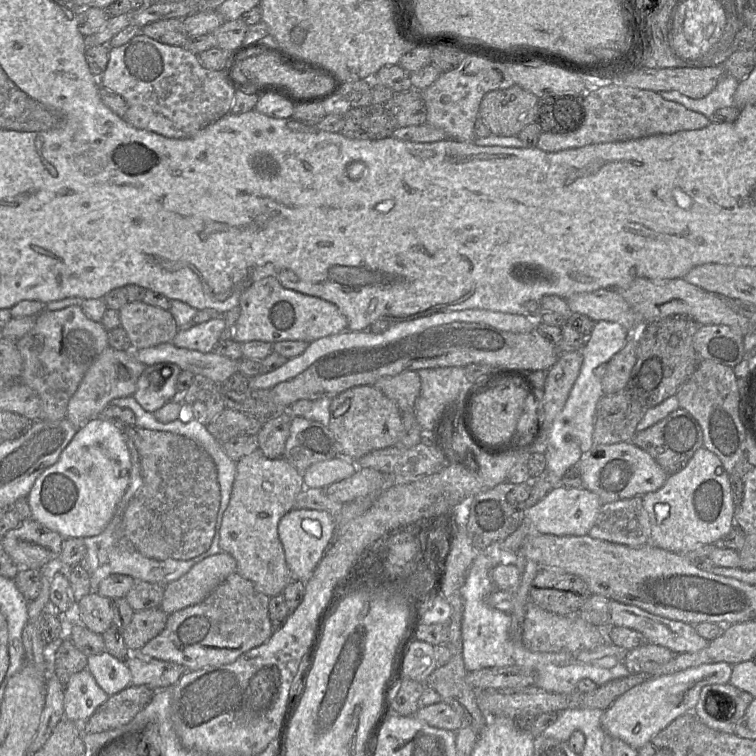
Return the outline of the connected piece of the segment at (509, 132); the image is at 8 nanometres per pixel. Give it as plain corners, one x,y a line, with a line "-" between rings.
519,85
506,89
496,89
484,95
480,102
478,117
489,126
491,134
496,136
516,136
528,124
536,121
538,99
535,94

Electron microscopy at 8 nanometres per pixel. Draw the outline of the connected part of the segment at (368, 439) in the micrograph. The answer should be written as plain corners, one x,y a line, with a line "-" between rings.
373,385
352,387
331,400
328,428
341,447
343,457
356,461
367,453
394,446
402,435
402,412
398,405

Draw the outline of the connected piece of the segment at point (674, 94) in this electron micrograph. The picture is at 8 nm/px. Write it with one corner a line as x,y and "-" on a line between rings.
724,74
714,90
701,99
690,98
679,91
662,91
659,94
665,100
674,101
689,110
699,112
710,118
720,108
735,107
734,93
738,85
737,79
729,74

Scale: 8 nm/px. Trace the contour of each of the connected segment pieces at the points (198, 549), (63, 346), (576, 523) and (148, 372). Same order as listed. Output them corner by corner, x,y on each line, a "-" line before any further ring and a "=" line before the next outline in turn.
108,404
99,418
111,422
133,440
140,457
142,485
116,528
116,546
156,560
189,560
199,556
212,544
220,507
220,486
214,460
200,444
183,435
128,426
121,421
121,412
119,407
=
79,305
59,310
44,309
36,316
33,328
16,340
23,366
19,381
34,390
41,399
39,420
66,418
69,399
94,360
108,347
108,330
101,322
89,319
=
552,488
548,494
526,510
526,517
541,534
555,536
585,536
593,527
602,506
599,496
585,488
=
157,363
146,366
137,381
133,394
134,399
145,411
154,413
169,401
177,399
176,382
180,372
181,369
172,363

